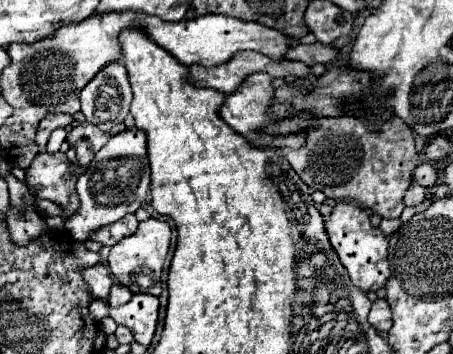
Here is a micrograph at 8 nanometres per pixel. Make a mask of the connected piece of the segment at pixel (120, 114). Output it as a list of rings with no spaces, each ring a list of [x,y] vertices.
[[[120,62],[106,64],[82,90],[80,104],[86,122],[96,124],[100,130],[112,130],[124,122],[132,102],[126,68]]]

